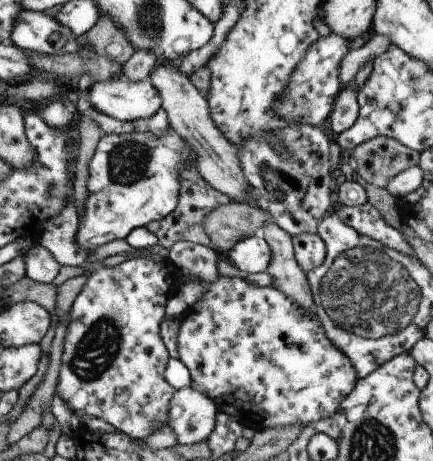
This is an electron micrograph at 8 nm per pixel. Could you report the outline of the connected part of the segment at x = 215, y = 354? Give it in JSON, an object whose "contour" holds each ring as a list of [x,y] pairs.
{"contour":[[[220,274],[218,280],[210,284],[209,291],[203,296],[203,299],[182,310],[181,317],[182,328],[178,331],[178,350],[184,371],[192,379],[191,387],[211,398],[215,402],[218,411],[229,414],[243,427],[247,425],[254,430],[262,430],[287,424],[309,425],[310,423],[319,421],[335,413],[341,401],[351,393],[358,380],[351,361],[331,343],[315,313],[309,316],[290,297],[287,297],[287,295],[273,286],[252,286],[243,278],[228,278]]]}

